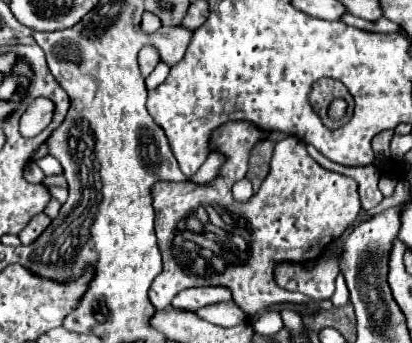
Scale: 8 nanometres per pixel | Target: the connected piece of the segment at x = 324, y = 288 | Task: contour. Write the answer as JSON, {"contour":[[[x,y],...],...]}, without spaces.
{"contour":[[[319,260],[313,270],[303,270],[299,264],[283,262],[277,264],[275,282],[289,292],[301,292],[313,302],[329,300],[335,292],[335,278],[339,268],[335,260]]]}

